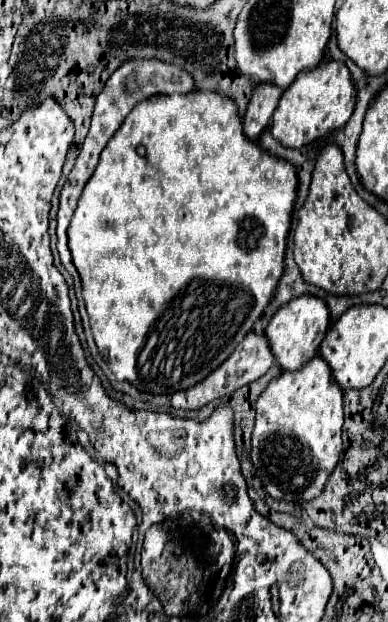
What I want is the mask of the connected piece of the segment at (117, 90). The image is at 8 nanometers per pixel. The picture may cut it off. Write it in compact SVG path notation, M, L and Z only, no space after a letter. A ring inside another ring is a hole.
M132 59L132 61L126 61L122 63L114 73L112 77L108 79L106 87L102 89L102 93L98 95L96 99L96 107L94 107L94 115L92 115L92 127L82 143L82 149L80 149L80 155L74 163L74 169L70 171L68 175L68 181L64 183L62 187L62 193L60 193L60 209L58 209L58 229L56 229L56 235L58 235L58 253L60 253L60 259L62 259L62 265L68 269L68 273L74 277L74 287L76 287L76 295L78 299L82 299L82 293L80 293L80 277L78 277L78 271L72 263L72 255L70 255L70 249L68 249L68 237L66 237L66 229L68 229L68 223L72 219L72 213L78 205L78 199L82 195L82 189L84 185L88 183L88 179L92 177L96 165L98 165L98 159L100 159L100 153L102 149L106 147L108 139L118 131L118 127L122 125L122 121L126 119L126 115L144 99L148 97L154 97L154 95L184 95L184 93L190 93L194 89L194 79L180 67L172 65L172 63L164 63L164 61L158 61L158 59Z

